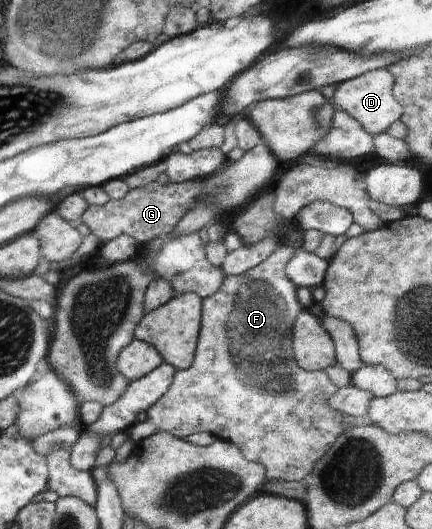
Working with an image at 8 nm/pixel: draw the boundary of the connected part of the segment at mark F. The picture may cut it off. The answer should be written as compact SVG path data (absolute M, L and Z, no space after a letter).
M280 245L258 265L252 269L248 269L246 273L232 276L225 275L223 287L215 293L214 296L208 296L203 301L203 329L199 333L198 347L195 349L194 363L188 369L178 369L174 372L172 378L172 385L162 394L158 401L146 412L147 419L142 422L136 422L130 427L128 433L131 440L137 444L139 441L150 437L156 432L168 432L174 437L184 439L188 435L200 431L206 431L210 435L214 435L217 439L224 439L230 441L234 445L238 445L240 449L244 449L244 457L248 457L248 461L260 461L262 465L268 465L268 481L302 481L304 477L307 478L315 471L316 464L324 457L324 453L328 453L328 449L335 444L335 441L352 429L351 423L345 423L344 413L336 411L328 401L331 400L332 395L338 391L335 382L328 377L327 373L323 370L304 371L300 369L300 365L295 361L295 353L292 349L292 340L294 339L294 327L296 317L300 315L300 303L296 299L296 287L294 282L287 276L285 270L287 269L288 261L292 260L296 253L295 248L287 245Z

